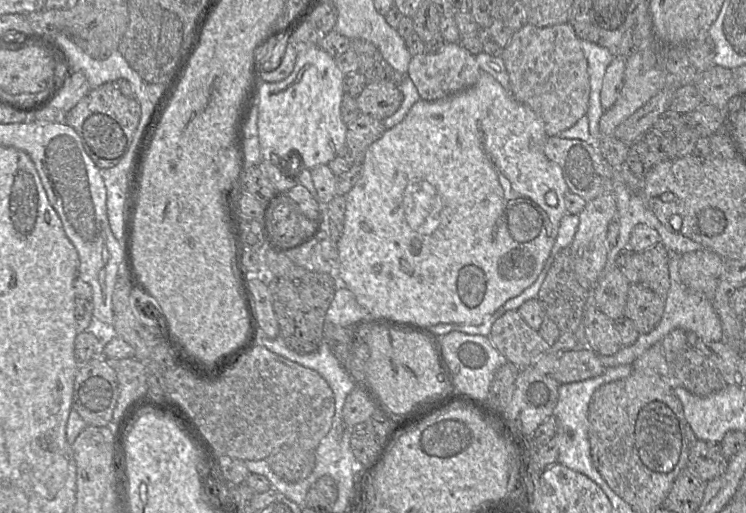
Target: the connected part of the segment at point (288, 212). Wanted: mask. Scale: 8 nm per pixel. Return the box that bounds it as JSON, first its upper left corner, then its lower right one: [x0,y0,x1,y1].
[266,197,313,248]

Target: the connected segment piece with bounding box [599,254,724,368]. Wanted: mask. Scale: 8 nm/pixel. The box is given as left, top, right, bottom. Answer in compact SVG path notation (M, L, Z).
M670 254L669 258L669 278L670 288L665 298L665 308L663 316L658 325L650 332L641 334L637 340L629 346L622 347L612 356L599 355L601 363L606 367L616 367L620 365L632 365L641 354L652 345L657 343L665 335L674 329L682 329L685 332L694 332L707 342L723 342L724 334L722 324L711 302L702 294L689 290L683 284L678 272L678 259L681 254Z

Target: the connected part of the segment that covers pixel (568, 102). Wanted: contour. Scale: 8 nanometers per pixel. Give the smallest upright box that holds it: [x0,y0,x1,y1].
[500,23,590,137]

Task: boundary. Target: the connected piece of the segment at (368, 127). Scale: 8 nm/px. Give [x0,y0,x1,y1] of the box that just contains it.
[346,113,386,165]

